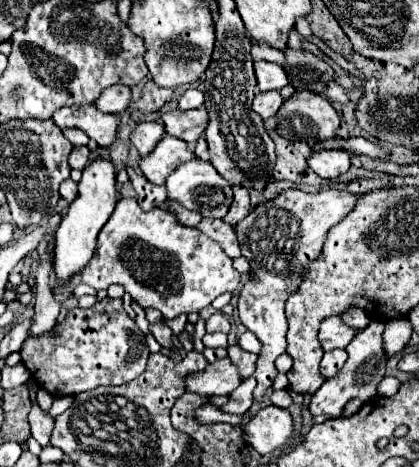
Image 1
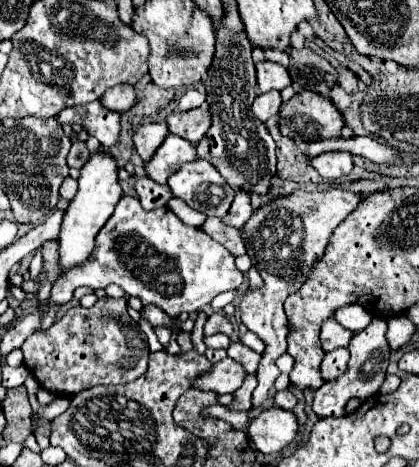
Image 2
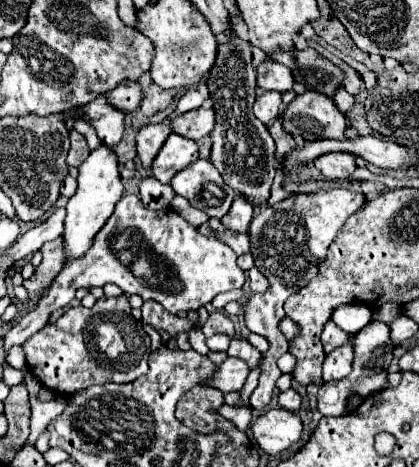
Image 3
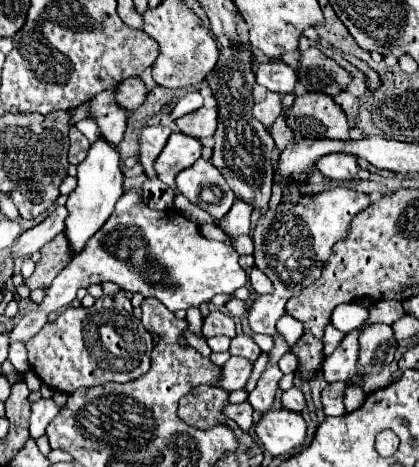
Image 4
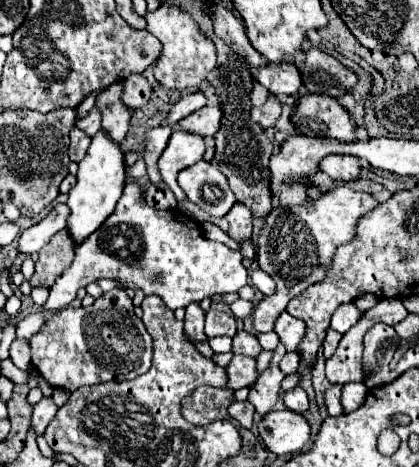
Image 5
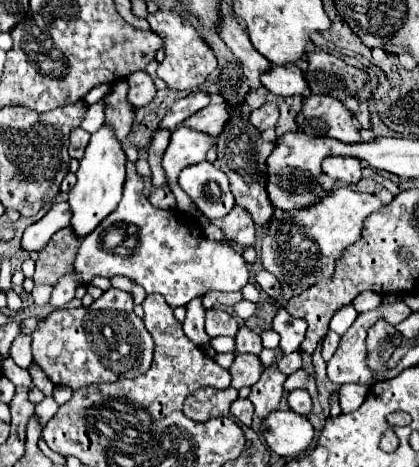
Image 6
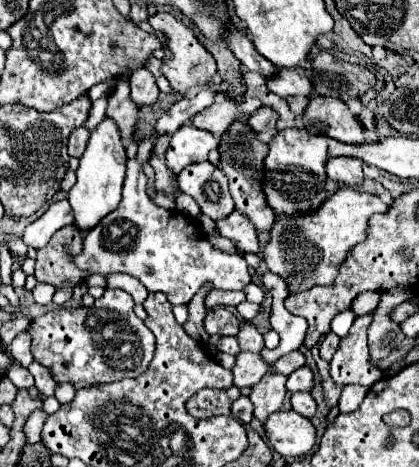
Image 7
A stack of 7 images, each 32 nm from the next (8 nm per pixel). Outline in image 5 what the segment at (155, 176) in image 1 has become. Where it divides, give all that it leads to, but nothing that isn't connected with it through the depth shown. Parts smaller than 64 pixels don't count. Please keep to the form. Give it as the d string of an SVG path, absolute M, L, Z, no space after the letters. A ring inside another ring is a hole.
M174 130L168 140L168 146L158 158L158 170L160 170L162 182L170 186L170 190L176 194L178 200L184 198L184 192L180 192L180 186L176 184L176 176L180 170L202 160L204 148L206 146L202 136L192 136L190 132Z

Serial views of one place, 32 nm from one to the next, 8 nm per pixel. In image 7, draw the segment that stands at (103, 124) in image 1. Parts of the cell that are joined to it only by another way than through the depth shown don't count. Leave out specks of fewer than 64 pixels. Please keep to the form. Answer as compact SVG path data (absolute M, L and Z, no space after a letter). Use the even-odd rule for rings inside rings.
M118 81L108 98L106 116L116 122L122 140L130 140L134 132L134 124L138 120L138 106L130 99L129 82Z

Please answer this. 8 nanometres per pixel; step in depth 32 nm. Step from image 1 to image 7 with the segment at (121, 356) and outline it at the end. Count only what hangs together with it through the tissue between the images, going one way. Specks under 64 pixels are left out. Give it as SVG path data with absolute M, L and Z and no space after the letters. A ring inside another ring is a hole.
M108 288L90 308L52 310L36 318L28 332L32 336L34 360L50 370L56 384L70 382L74 388L138 378L154 356L154 336L134 314L132 296L124 290ZM114 318L120 320L112 322Z

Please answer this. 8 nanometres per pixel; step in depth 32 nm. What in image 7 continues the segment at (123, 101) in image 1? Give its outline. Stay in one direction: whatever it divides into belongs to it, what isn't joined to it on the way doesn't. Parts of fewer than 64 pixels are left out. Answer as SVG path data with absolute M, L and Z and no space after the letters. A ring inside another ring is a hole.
M140 68L130 74L130 98L138 106L148 106L154 104L158 98L158 86L154 82L154 76L146 70Z

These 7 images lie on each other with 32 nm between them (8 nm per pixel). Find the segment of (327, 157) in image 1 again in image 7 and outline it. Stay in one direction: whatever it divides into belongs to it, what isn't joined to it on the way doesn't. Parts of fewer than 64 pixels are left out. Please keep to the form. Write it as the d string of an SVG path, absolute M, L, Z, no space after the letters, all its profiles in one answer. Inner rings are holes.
M330 158L326 162L326 174L334 182L342 182L346 186L358 186L364 180L362 160L356 158Z

